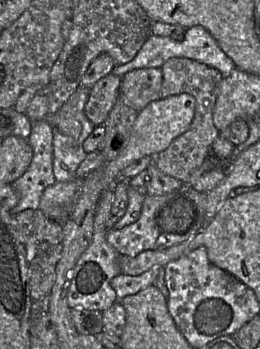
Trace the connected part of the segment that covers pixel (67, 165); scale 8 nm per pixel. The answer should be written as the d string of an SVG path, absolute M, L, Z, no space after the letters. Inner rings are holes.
M81 94L77 103L76 119L81 123L81 134L78 138L66 136L53 129L53 173L56 182L67 182L75 179L76 170L86 158L83 143L93 132L95 126L84 113L88 96Z

